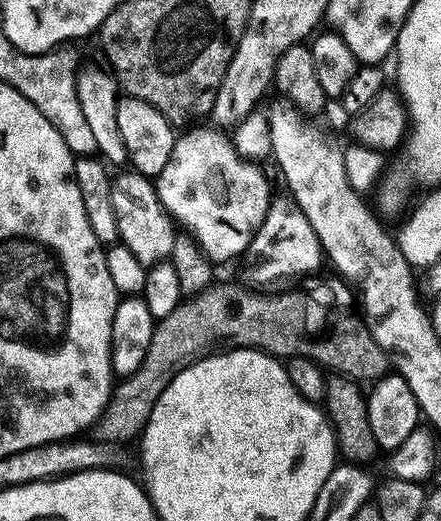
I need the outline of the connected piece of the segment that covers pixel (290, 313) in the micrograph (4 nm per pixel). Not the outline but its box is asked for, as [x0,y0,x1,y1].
[94,277,390,445]

